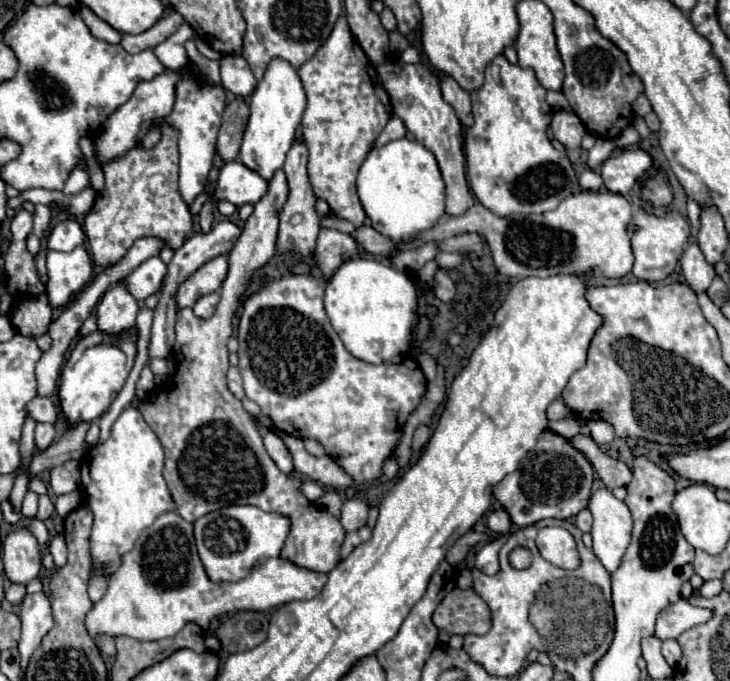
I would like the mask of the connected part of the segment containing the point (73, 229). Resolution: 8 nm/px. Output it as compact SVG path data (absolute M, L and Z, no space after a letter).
M62 220L52 228L52 232L48 236L48 248L60 250L60 252L70 252L76 246L84 244L84 240L86 240L84 230L76 220Z

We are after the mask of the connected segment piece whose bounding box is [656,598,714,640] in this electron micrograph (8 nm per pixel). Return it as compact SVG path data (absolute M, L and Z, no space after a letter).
M680 598L678 602L666 606L656 620L656 636L660 640L668 640L668 638L678 638L680 632L696 626L696 624L704 624L712 618L712 610L708 608L698 608L692 606L686 598Z

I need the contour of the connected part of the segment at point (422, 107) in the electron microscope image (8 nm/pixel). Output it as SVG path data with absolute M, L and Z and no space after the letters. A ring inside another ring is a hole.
M388 56L382 64L376 66L378 78L390 94L394 114L404 122L406 130L424 144L438 160L442 178L446 182L446 214L460 216L472 204L474 196L470 194L466 174L464 174L464 152L462 152L462 124L454 108L444 102L440 92L438 76L426 64L404 64L398 56Z

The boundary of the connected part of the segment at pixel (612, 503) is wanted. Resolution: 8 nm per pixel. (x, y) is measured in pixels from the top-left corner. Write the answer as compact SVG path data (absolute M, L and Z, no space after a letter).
M598 488L590 496L588 508L594 516L594 554L600 558L608 572L614 572L620 566L620 560L630 544L630 510L608 488Z

